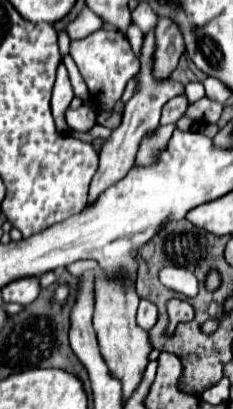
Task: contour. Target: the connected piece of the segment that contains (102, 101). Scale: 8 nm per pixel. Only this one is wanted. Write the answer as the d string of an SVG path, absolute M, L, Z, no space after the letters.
M100 29L84 39L70 43L70 57L76 61L88 89L92 95L92 101L96 101L100 111L108 111L108 107L116 105L116 101L122 97L124 87L128 79L132 79L140 71L140 61L130 49L130 43L122 33L114 29Z

